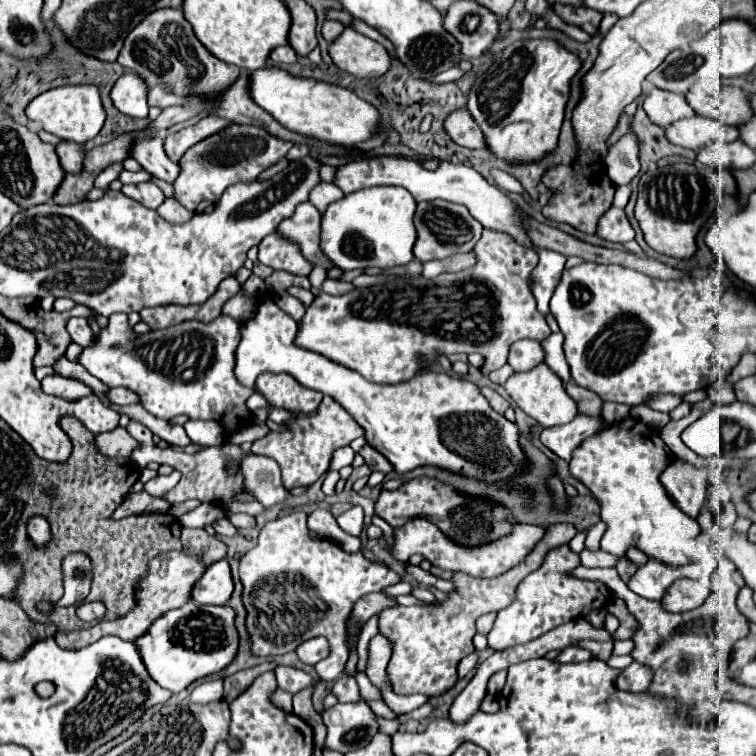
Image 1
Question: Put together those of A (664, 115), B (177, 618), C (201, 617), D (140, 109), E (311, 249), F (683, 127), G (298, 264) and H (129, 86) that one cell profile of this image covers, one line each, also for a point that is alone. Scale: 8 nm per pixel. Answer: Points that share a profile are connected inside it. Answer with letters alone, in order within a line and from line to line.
A
B C
D H
E
F
G

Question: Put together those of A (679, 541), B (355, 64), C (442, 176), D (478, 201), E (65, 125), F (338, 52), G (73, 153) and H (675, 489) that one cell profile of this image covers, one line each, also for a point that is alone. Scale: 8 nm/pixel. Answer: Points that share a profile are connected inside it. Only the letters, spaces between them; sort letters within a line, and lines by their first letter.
A
B F
C D
E
G
H

